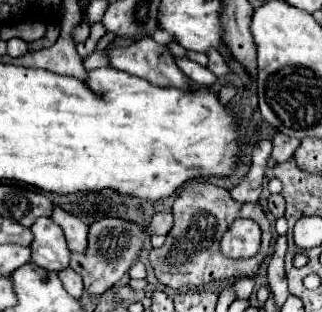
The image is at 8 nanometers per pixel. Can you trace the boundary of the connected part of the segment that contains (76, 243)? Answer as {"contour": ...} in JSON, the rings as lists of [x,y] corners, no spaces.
{"contour":[[[54,205],[52,209],[52,221],[56,221],[64,235],[66,235],[66,243],[68,243],[68,249],[70,251],[78,251],[82,253],[86,249],[86,235],[88,235],[88,225],[84,225],[78,217],[66,213],[62,207]]]}

